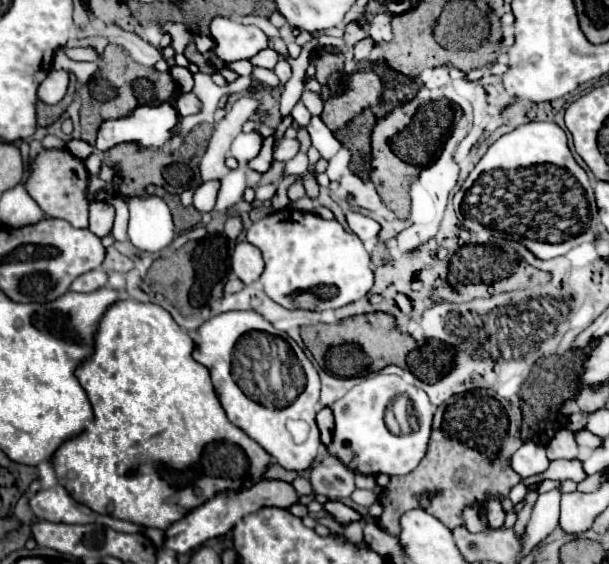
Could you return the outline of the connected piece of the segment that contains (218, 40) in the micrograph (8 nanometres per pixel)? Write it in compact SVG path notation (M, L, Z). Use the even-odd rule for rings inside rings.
M214 18L210 24L214 52L226 64L250 60L260 50L268 48L268 36L258 26L246 26L232 18Z

